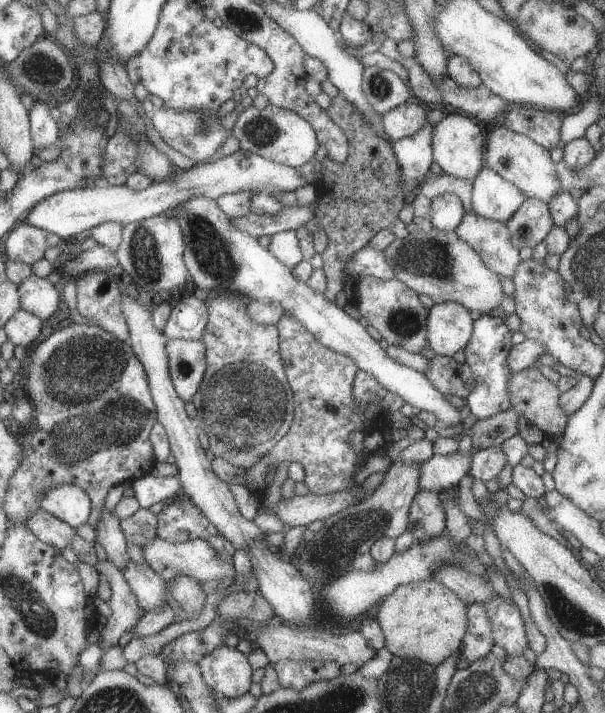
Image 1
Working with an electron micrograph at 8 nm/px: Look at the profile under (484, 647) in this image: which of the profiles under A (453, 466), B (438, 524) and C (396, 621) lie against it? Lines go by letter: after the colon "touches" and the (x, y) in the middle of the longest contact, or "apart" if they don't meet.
A: apart
B: apart
C: touches (465, 629)

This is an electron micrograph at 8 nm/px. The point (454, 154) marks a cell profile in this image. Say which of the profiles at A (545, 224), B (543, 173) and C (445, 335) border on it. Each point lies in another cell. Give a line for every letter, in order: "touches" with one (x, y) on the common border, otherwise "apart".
A: apart
B: touches (483, 149)
C: apart

